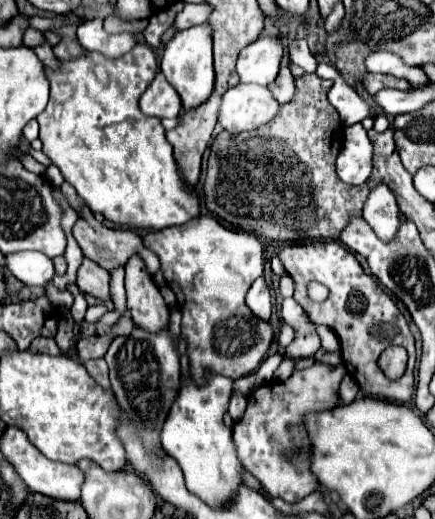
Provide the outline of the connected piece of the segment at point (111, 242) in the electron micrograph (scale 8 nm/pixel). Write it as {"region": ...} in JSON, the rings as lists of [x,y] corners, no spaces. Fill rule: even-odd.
{"region":[[[83,207],[83,213],[81,213],[79,221],[75,223],[73,235],[75,235],[77,243],[79,243],[79,247],[83,249],[85,257],[89,257],[91,261],[99,263],[99,265],[101,265],[103,269],[107,269],[107,271],[113,271],[113,269],[117,269],[117,267],[125,267],[125,263],[127,263],[133,255],[139,255],[139,257],[143,259],[143,263],[145,263],[149,275],[155,275],[155,273],[159,271],[159,259],[157,259],[157,255],[151,253],[151,251],[143,245],[141,237],[139,237],[135,231],[109,229],[109,227],[105,227],[103,223],[95,221],[93,213],[91,213],[87,207]]]}

